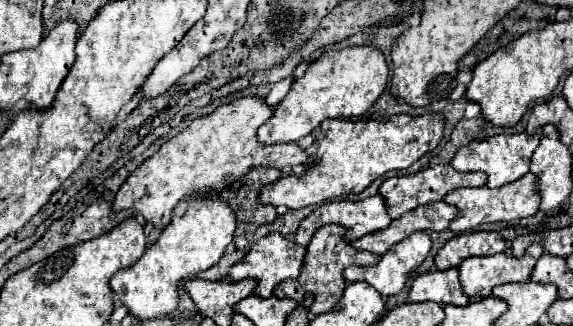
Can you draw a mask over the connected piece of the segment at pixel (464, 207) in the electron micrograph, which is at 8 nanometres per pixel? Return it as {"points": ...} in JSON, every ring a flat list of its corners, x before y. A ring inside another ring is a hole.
{"points":[[528,172,526,176,522,176,522,180,516,180,512,184,506,184,502,188,460,188,450,192,444,202,454,204,460,214,456,216,456,220,450,224,450,230,454,230,456,234,460,232,468,232,480,224,486,222,508,222,508,220,516,220,516,218,526,218,526,216,534,216,540,208,540,192,538,192,538,178]]}

